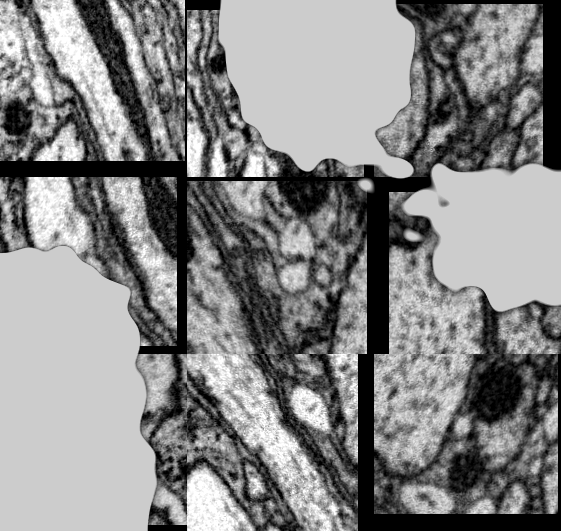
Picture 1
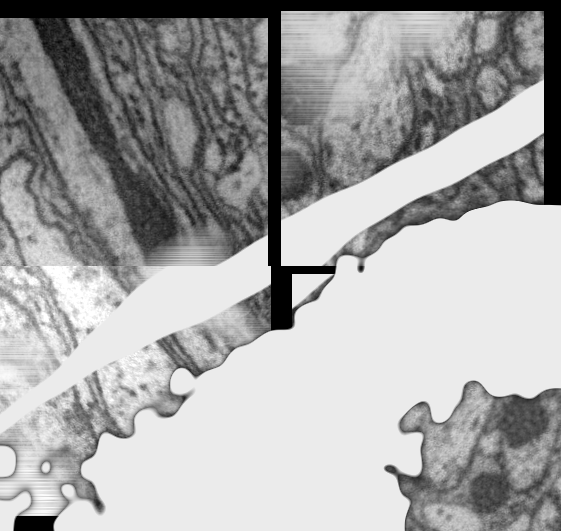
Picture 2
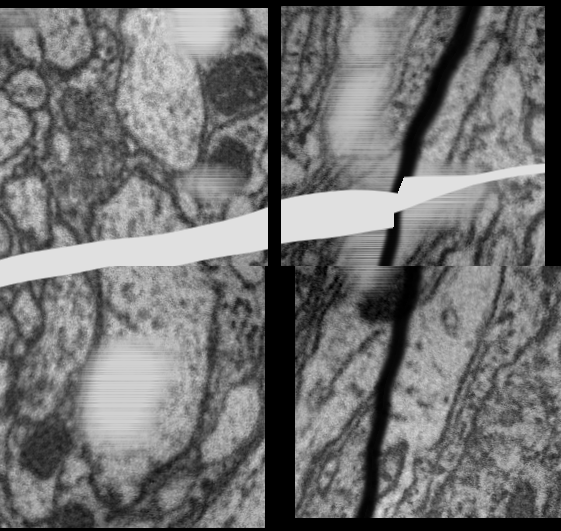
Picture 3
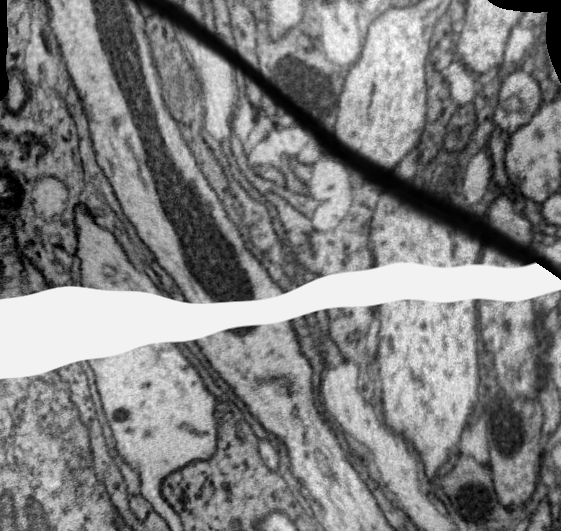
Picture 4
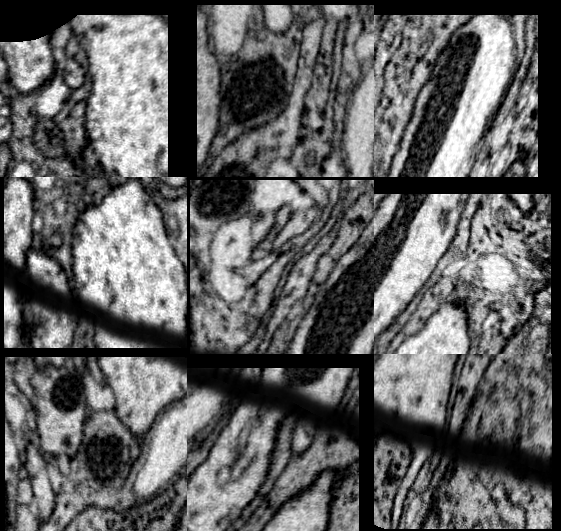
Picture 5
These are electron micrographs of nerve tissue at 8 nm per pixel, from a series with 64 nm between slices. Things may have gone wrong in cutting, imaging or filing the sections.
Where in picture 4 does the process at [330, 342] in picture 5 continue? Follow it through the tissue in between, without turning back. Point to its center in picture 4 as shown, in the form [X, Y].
[158, 187]

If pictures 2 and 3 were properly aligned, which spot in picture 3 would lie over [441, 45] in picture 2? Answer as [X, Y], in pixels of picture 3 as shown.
[79, 52]

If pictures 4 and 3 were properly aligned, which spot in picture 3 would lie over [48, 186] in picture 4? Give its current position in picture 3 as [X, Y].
[500, 235]

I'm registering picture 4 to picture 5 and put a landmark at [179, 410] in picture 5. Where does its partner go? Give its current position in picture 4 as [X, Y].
[394, 440]

